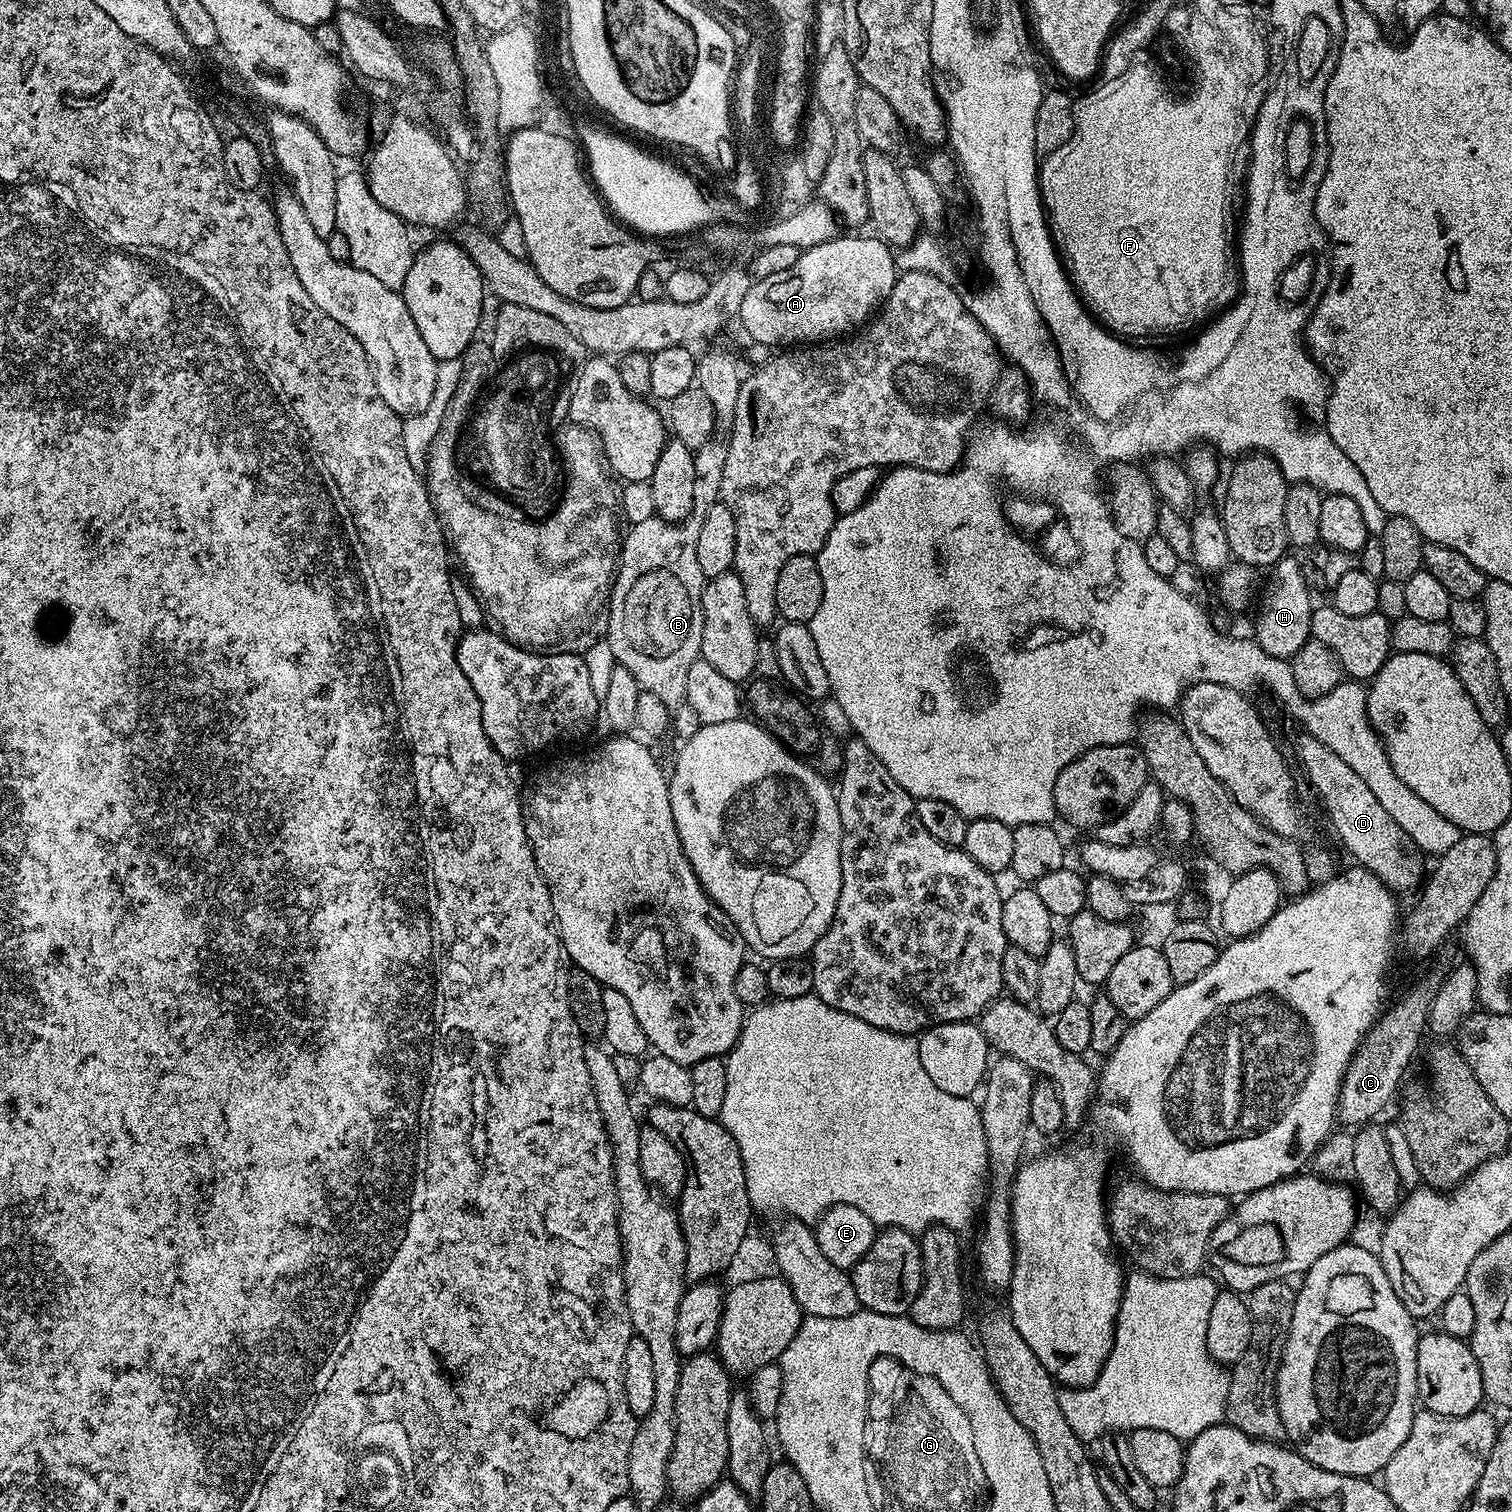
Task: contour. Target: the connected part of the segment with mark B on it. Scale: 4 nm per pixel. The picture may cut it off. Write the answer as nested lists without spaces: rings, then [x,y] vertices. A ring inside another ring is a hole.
[[[719,438],[707,440],[701,448],[695,449],[694,452],[694,506],[685,520],[679,524],[672,524],[668,520],[661,520],[659,516],[654,515],[646,518],[646,522],[638,522],[631,525],[627,530],[628,537],[625,535],[622,540],[622,547],[619,549],[618,571],[615,573],[615,583],[612,585],[611,599],[609,603],[609,622],[606,625],[606,639],[610,650],[614,650],[614,658],[617,665],[630,674],[640,683],[641,689],[660,699],[670,710],[675,710],[686,702],[686,678],[690,675],[690,666],[694,666],[696,660],[701,659],[700,647],[702,646],[702,594],[706,577],[702,574],[702,566],[698,566],[698,530],[702,530],[702,518],[710,506],[720,500],[720,487],[722,486],[722,466],[726,462],[728,453],[728,444],[720,441]]]

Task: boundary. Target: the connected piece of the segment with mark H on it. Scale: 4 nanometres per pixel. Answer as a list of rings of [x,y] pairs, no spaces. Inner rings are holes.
[[[1285,556],[1272,566],[1268,575],[1256,616],[1254,638],[1268,654],[1288,660],[1311,637],[1314,604],[1310,602],[1305,569],[1296,559]]]

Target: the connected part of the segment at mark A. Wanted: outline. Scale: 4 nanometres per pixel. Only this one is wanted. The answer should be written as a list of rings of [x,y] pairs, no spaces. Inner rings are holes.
[[[838,234],[822,246],[803,249],[790,270],[757,279],[742,300],[738,317],[747,334],[766,346],[796,346],[818,337],[840,338],[859,329],[894,290],[898,275],[893,249],[879,236],[867,235]]]

